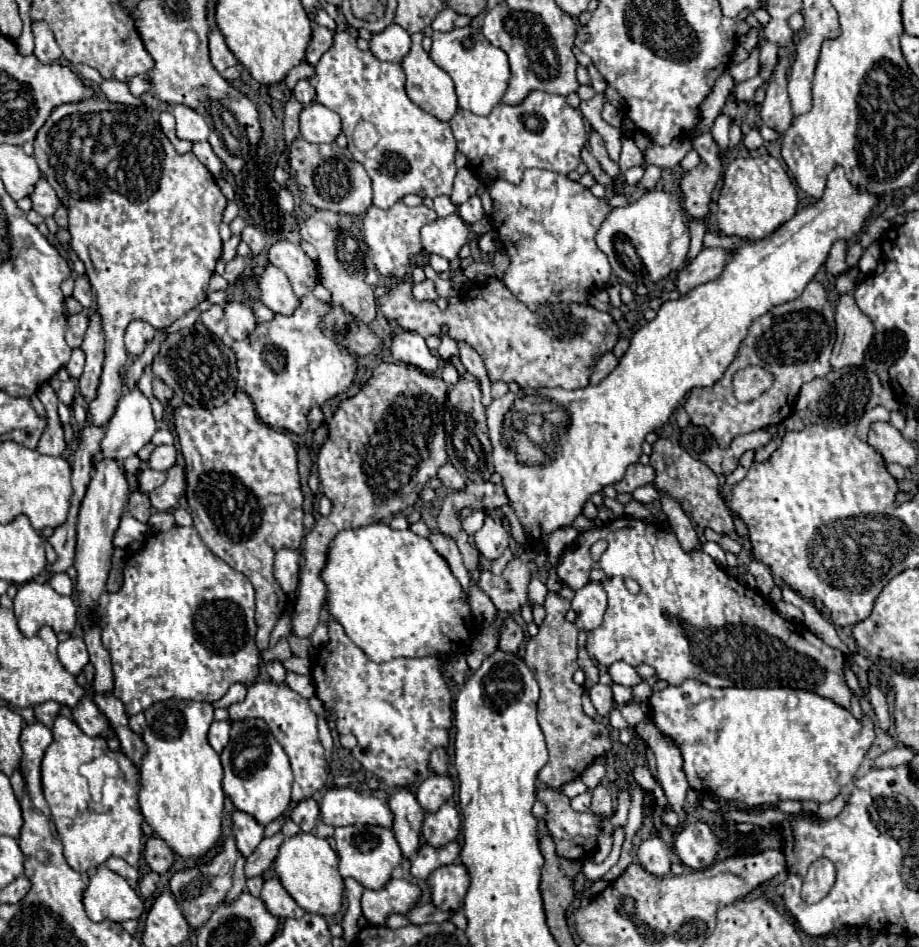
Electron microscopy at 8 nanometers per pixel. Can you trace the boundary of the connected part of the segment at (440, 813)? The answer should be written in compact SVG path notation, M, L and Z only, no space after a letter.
M444 803L436 813L430 813L422 823L422 835L428 845L444 847L460 833L460 813L454 803Z

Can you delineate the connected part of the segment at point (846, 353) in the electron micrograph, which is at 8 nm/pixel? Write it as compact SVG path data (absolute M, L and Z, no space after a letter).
M842 295L836 305L836 343L830 357L832 369L864 363L864 351L868 349L874 325L872 321L856 307L854 295Z

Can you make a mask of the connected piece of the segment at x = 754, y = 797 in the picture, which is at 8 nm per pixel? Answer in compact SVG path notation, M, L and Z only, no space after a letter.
M696 679L684 681L678 687L668 685L662 691L652 693L648 699L650 721L656 729L670 737L682 751L684 773L692 789L710 789L724 801L738 801L748 807L776 805L778 801L816 801L824 803L834 799L844 785L848 785L864 755L874 741L874 725L870 717L862 721L854 719L850 711L832 703L826 697L814 695L802 689L756 689L708 687Z

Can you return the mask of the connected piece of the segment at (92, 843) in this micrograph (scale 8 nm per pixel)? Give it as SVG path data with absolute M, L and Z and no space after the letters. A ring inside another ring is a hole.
M56 717L52 725L52 735L54 741L50 743L42 759L42 787L52 811L54 825L58 829L58 837L60 841L64 841L64 857L68 865L74 871L90 871L92 867L104 863L108 857L120 857L132 867L140 867L144 849L144 835L140 823L144 817L138 809L138 771L132 771L132 763L128 763L128 759L124 759L120 751L110 751L104 737L84 735L68 717ZM100 755L116 759L120 765L120 775L106 777L102 787L102 801L94 803L88 793L88 783L78 773L78 767Z

